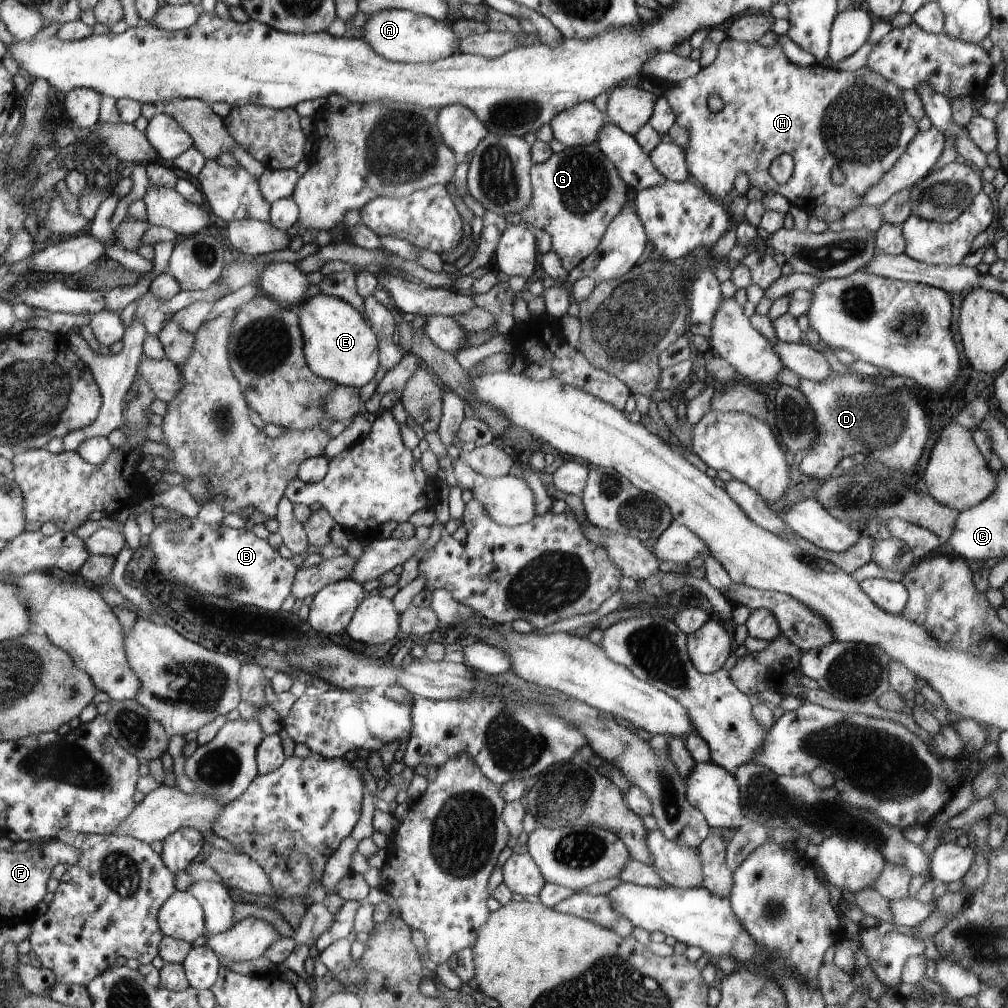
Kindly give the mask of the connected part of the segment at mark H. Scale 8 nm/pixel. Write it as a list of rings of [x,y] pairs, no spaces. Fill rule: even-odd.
[[[729,37],[719,45],[716,59],[710,66],[702,67],[698,75],[692,76],[682,84],[667,87],[663,95],[668,100],[672,112],[674,112],[675,124],[684,126],[686,130],[690,130],[690,142],[686,144],[686,148],[684,149],[689,162],[690,178],[699,183],[706,192],[712,194],[716,199],[724,199],[730,194],[733,187],[736,187],[737,177],[742,175],[742,172],[746,172],[748,180],[750,180],[750,186],[754,186],[754,188],[758,188],[758,190],[762,190],[764,193],[777,192],[778,194],[782,194],[790,202],[791,206],[799,207],[808,214],[818,206],[834,206],[844,210],[845,214],[853,212],[858,206],[862,206],[862,198],[866,198],[866,194],[870,192],[870,188],[877,187],[882,182],[882,179],[893,170],[894,164],[907,153],[910,143],[919,135],[919,129],[917,121],[909,113],[909,110],[906,109],[904,96],[905,93],[893,81],[885,80],[884,77],[872,72],[870,68],[866,68],[866,65],[856,71],[840,71],[817,63],[812,67],[802,67],[789,61],[789,58],[780,49],[780,46],[760,46],[757,42],[736,41]],[[714,92],[724,102],[724,108],[718,110],[718,112],[710,110],[710,106],[708,106],[708,97],[712,96]],[[784,153],[789,154],[794,159],[794,172],[786,184],[778,184],[770,176],[769,166]],[[834,168],[840,169],[845,176],[845,180],[841,185],[835,185],[832,182]]]

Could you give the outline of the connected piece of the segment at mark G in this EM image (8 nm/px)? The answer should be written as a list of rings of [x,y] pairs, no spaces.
[[[596,144],[586,146],[567,147],[558,154],[553,154],[546,162],[533,164],[530,168],[532,186],[532,200],[520,212],[528,227],[547,232],[552,238],[552,251],[557,254],[564,270],[570,272],[582,260],[588,259],[601,246],[610,224],[620,212],[626,208],[628,200],[628,184],[621,178],[616,165],[601,152]]]

